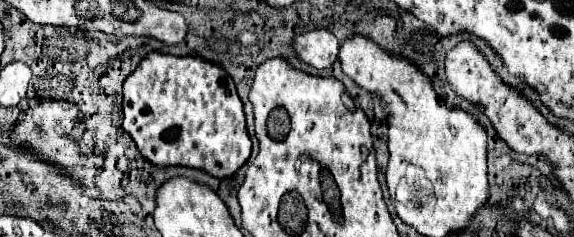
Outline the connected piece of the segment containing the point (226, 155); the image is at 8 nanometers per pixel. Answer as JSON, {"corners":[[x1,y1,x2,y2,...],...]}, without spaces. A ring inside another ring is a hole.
{"corners":[[151,52,123,84,123,130,133,138,139,154,155,166,187,166,203,170,215,178,233,176,251,154,251,138,245,128,243,104,227,72,211,62,193,56,169,56]]}

